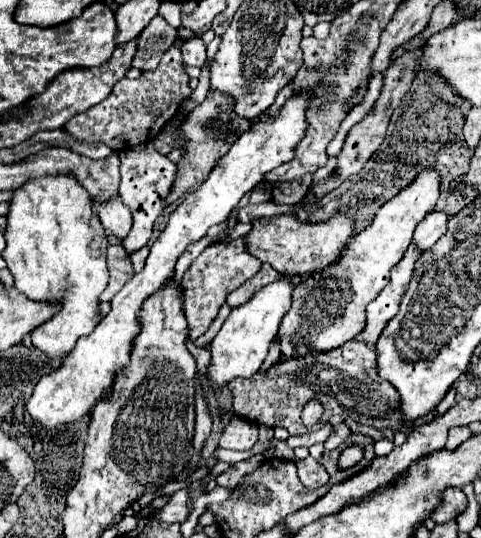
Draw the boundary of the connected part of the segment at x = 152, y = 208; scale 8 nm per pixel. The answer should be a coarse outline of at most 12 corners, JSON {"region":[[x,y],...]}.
{"region":[[150,142],[120,152],[118,194],[134,226],[122,246],[144,248],[176,164]]}

